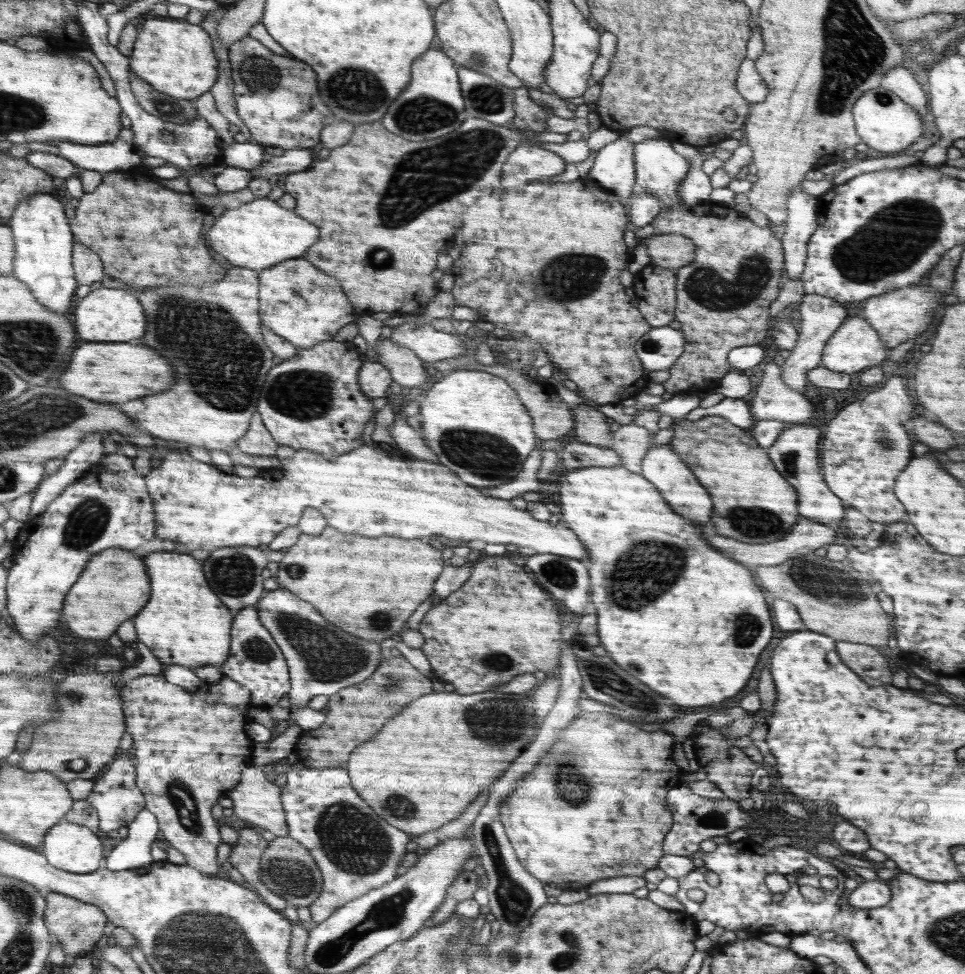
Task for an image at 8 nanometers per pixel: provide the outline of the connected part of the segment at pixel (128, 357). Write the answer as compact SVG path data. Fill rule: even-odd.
M82 341L74 350L68 370L62 374L60 384L82 398L92 402L127 402L142 396L152 396L168 390L174 384L174 372L166 358L140 342L88 342Z

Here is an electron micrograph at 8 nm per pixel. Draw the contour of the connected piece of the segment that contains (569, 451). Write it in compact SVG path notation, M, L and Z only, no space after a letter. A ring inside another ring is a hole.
M568 440L558 450L561 466L566 468L590 468L591 466L620 466L622 459L609 446L596 446Z

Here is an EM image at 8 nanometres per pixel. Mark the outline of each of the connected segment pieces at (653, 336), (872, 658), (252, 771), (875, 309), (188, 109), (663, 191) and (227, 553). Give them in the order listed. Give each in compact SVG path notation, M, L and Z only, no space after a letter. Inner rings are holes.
M669 325L651 327L633 347L646 373L668 371L684 353L685 340L680 330Z
M836 641L835 648L840 660L870 686L888 686L890 670L888 660L876 648L867 644Z
M254 765L243 770L239 785L235 786L229 794L233 802L232 810L240 820L251 823L253 827L262 827L275 834L276 837L284 837L289 834L289 828L286 825L284 807L281 801L281 787L269 782L264 777L266 770Z
M908 286L904 290L891 290L874 298L867 298L862 316L876 330L887 348L892 349L910 338L916 338L930 326L930 318L940 306L940 298L942 294L938 290L932 290L930 286Z
M129 70L129 81L134 98L139 101L139 105L145 111L148 111L148 114L179 124L186 124L197 118L197 110L193 101L174 98L157 91L131 70Z
M661 137L634 143L634 165L636 187L651 192L659 200L661 208L683 204L677 190L690 170L690 162L672 149L670 141Z
M225 546L210 552L208 558L201 560L206 571L208 582L223 601L224 606L231 610L233 615L248 606L255 606L266 593L262 570L269 560L267 552L255 546Z

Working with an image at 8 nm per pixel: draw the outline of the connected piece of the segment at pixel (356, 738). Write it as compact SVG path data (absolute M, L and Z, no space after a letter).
M386 654L370 678L329 696L324 722L318 728L303 731L303 737L295 744L299 760L304 766L318 770L330 766L346 768L350 753L356 746L374 738L374 734L394 714L400 714L406 704L433 691L433 679L420 673L403 656Z

